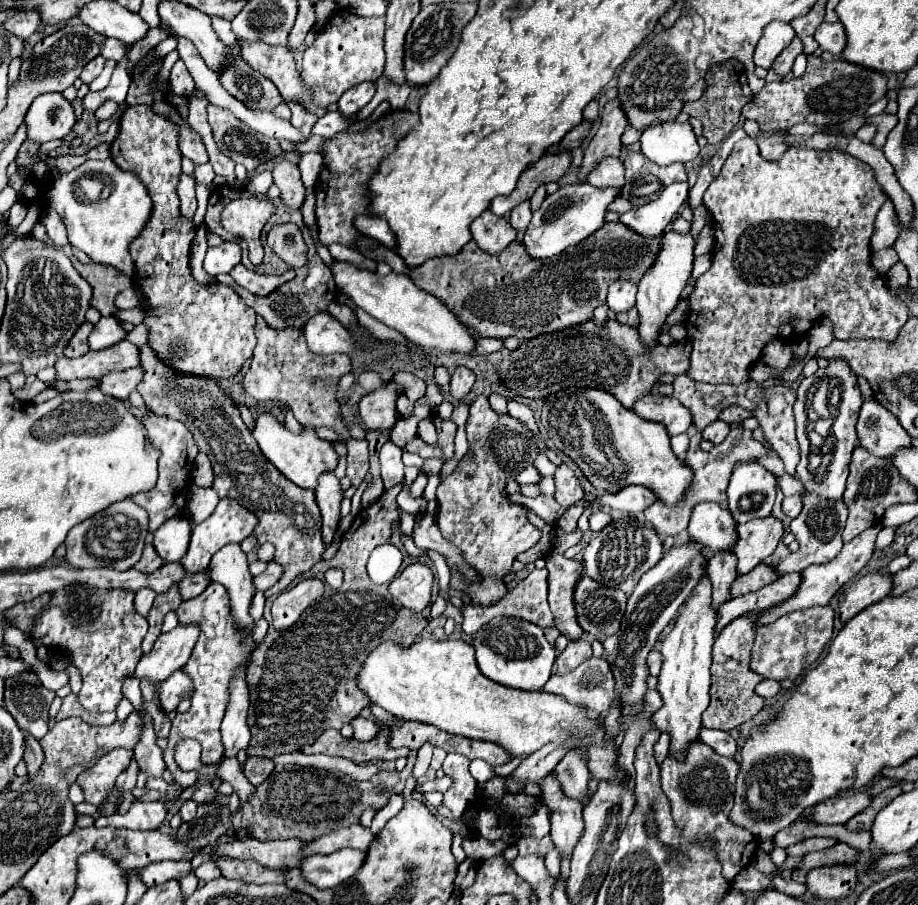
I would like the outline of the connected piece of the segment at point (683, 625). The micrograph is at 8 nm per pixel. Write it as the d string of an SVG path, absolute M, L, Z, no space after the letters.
M707 561L699 585L693 589L689 599L681 605L679 615L671 623L671 631L663 637L663 667L659 673L659 693L663 707L653 715L655 725L661 731L671 733L671 755L681 759L691 741L699 737L701 713L709 705L709 667L711 667L711 645L715 641L717 617L711 609L711 581L707 577Z

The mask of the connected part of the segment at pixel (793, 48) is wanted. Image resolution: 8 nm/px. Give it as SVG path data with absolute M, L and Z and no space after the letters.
M795 37L795 39L791 41L791 45L789 45L787 49L783 49L783 51L777 55L777 59L773 61L773 67L771 67L771 69L773 69L779 77L789 75L795 57L797 57L801 51L803 51L803 45L801 45L801 41Z

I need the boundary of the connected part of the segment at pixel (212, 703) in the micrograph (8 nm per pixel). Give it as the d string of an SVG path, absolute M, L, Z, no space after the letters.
M215 581L207 585L207 589L189 601L183 601L177 609L179 623L199 623L201 625L201 635L199 641L185 665L185 671L191 675L195 683L195 691L191 695L191 707L187 713L181 713L173 719L171 735L169 735L169 747L165 749L165 765L171 771L173 779L181 783L183 787L192 786L197 779L197 771L183 771L175 759L175 747L183 739L195 739L201 743L203 753L201 753L201 763L217 763L223 753L221 753L221 735L219 735L219 725L221 725L223 715L225 715L225 705L227 705L227 683L231 677L231 671L235 665L245 661L245 641L241 639L241 633L235 629L231 613L229 613L229 595L227 589Z

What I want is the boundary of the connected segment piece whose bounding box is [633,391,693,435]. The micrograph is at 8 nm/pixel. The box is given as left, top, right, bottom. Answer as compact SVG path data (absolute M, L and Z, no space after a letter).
M651 391L639 399L633 411L647 421L663 423L669 435L685 433L693 425L693 415L685 409L685 405L681 405L675 397L665 397L657 391Z

